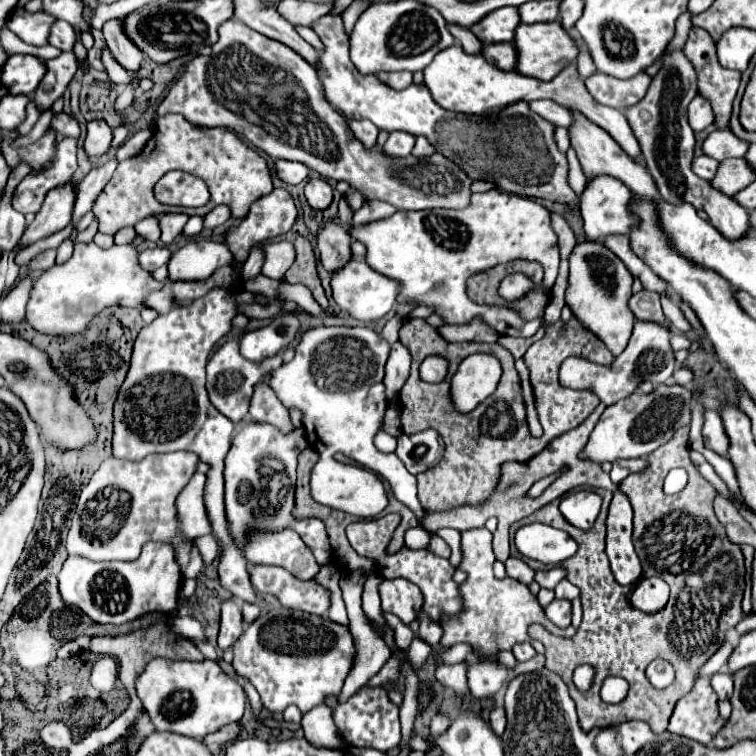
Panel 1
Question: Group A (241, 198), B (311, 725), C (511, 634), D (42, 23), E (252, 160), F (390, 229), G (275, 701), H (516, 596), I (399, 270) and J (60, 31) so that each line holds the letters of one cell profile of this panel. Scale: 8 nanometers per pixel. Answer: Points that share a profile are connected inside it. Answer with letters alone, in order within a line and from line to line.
A E
B
C H
D
F I
G
J

